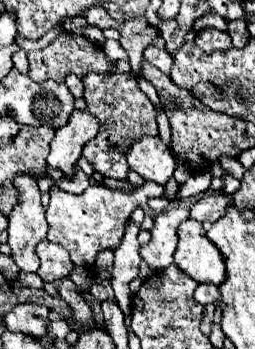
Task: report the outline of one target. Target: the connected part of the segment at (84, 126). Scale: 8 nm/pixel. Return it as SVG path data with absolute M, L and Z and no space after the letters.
M75 109L67 121L67 125L59 127L55 131L55 137L51 141L51 153L47 157L49 167L61 169L65 177L69 179L73 175L73 167L81 155L83 145L95 137L99 131L99 119L95 119L87 111Z

